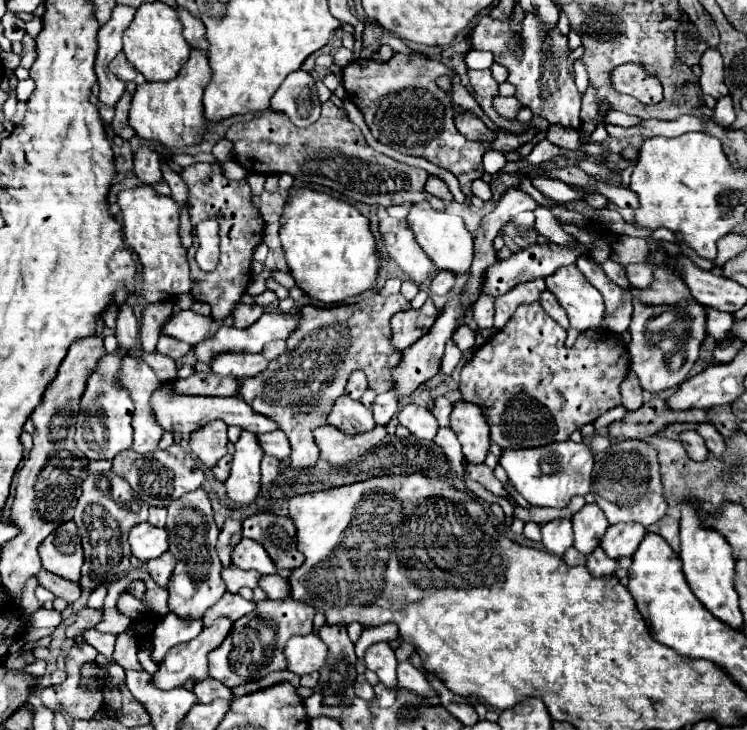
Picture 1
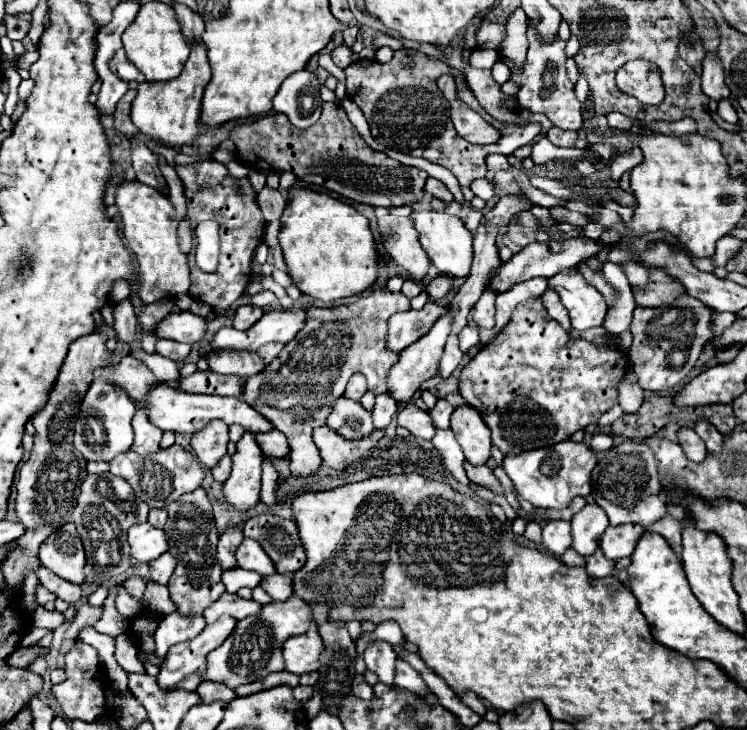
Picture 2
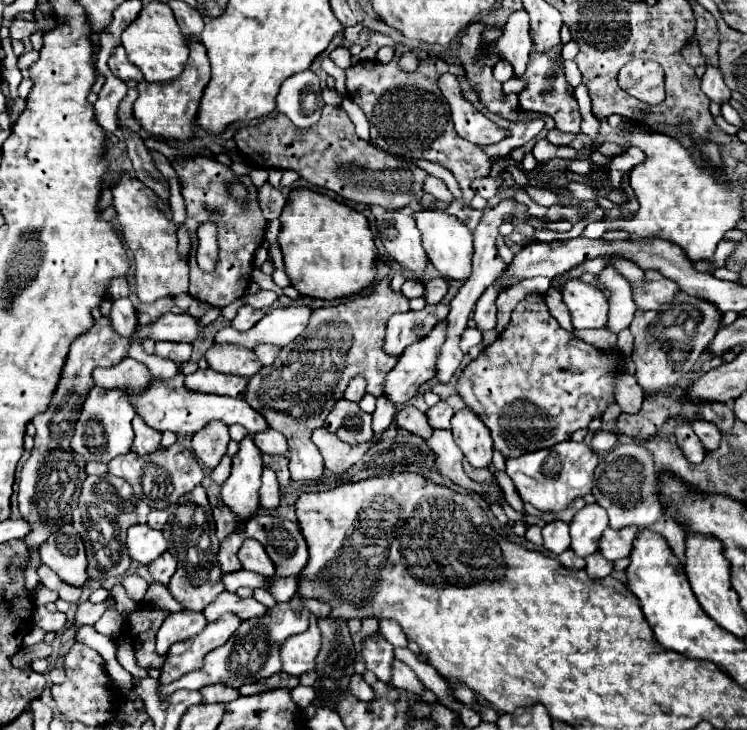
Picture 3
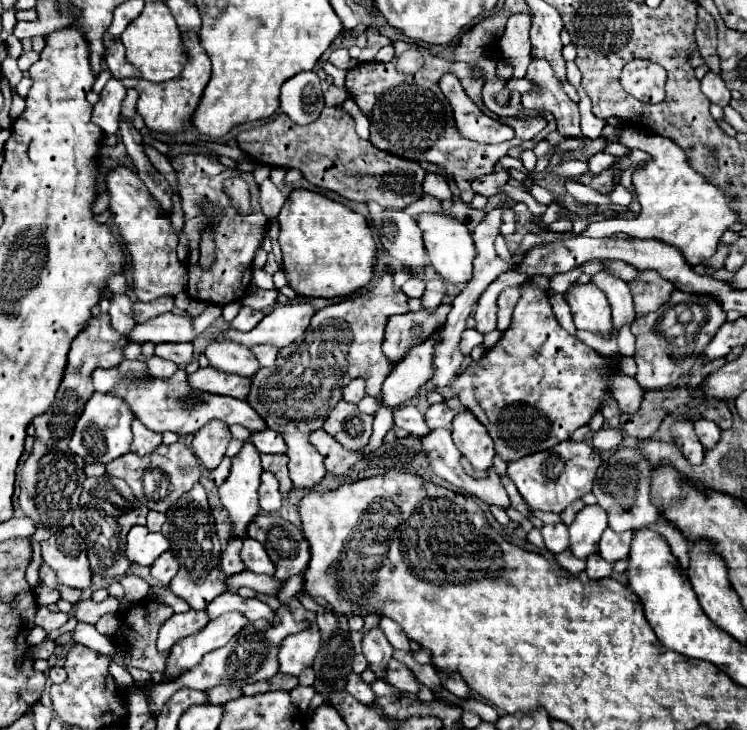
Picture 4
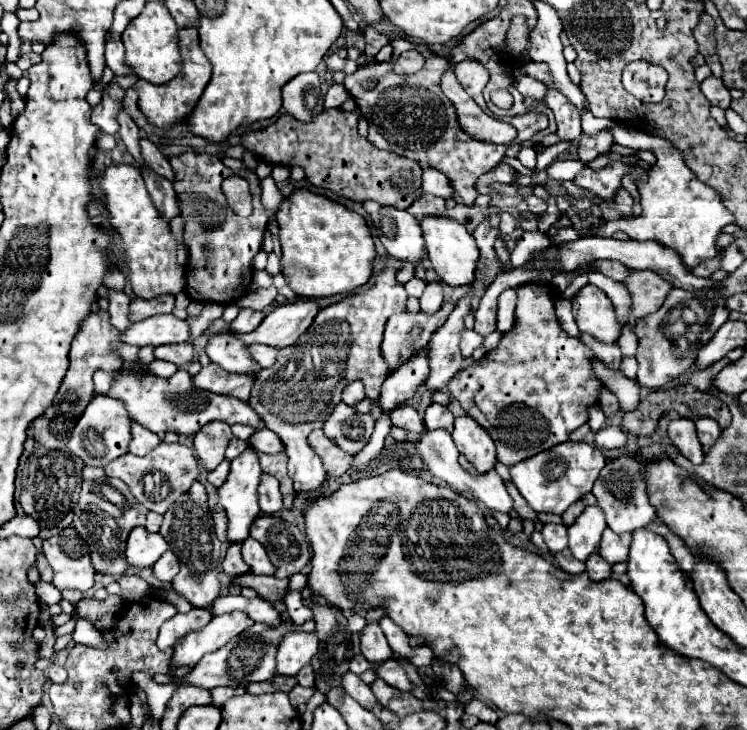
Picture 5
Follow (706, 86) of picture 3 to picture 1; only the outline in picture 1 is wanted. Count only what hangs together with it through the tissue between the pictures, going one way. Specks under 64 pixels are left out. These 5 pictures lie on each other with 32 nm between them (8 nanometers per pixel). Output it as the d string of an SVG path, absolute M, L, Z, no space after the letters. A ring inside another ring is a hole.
M708 48L702 54L700 60L702 76L700 76L700 88L704 94L710 94L712 98L722 98L728 94L728 86L724 84L724 64L718 48Z

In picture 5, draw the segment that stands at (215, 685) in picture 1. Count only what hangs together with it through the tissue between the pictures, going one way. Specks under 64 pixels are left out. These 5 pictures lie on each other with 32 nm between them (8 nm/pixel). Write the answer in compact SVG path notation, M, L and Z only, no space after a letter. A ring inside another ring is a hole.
M218 686L218 688L212 688L210 694L212 694L212 704L222 706L226 700L242 694L242 690L240 688L232 688L232 686Z

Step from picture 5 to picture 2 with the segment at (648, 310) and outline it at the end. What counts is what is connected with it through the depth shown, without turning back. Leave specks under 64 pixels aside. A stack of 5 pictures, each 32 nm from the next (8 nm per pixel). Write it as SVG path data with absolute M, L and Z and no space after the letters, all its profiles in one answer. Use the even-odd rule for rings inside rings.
M660 268L650 270L650 282L646 284L646 288L634 288L636 304L646 308L670 306L682 294L686 294L684 286L678 280L670 280L670 276Z

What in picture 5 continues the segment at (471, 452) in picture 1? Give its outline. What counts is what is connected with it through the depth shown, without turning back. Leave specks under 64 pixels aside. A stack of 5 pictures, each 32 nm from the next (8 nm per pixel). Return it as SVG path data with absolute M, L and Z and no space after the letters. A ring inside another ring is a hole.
M462 414L454 420L452 440L460 454L464 454L480 474L486 474L494 468L496 448L492 438L488 432L484 432L484 428L480 428L480 424L476 424L476 420L472 420L472 416Z

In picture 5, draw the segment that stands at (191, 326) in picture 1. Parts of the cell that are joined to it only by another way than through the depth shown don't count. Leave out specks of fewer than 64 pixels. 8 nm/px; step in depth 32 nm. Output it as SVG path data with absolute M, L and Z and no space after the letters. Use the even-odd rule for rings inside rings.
M160 314L136 322L122 334L122 342L134 346L160 346L160 344L176 344L190 340L190 324L188 320L176 318L174 314Z

